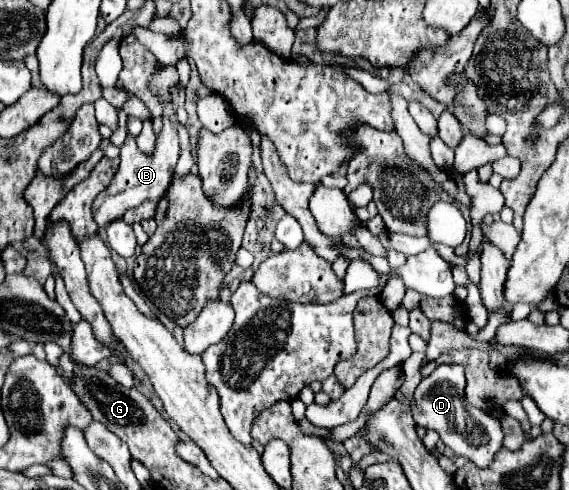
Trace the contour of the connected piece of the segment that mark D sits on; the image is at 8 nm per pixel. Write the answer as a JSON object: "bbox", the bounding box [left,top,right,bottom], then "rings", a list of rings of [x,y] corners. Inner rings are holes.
{"bbox":[412,364,504,468],"rings":[[[454,364],[438,366],[428,378],[422,378],[422,382],[418,384],[412,398],[412,414],[418,426],[426,430],[436,430],[440,434],[440,440],[458,456],[464,456],[472,460],[476,466],[486,468],[492,462],[494,454],[502,448],[504,432],[498,420],[468,404],[464,396],[464,386],[464,368]]]}

